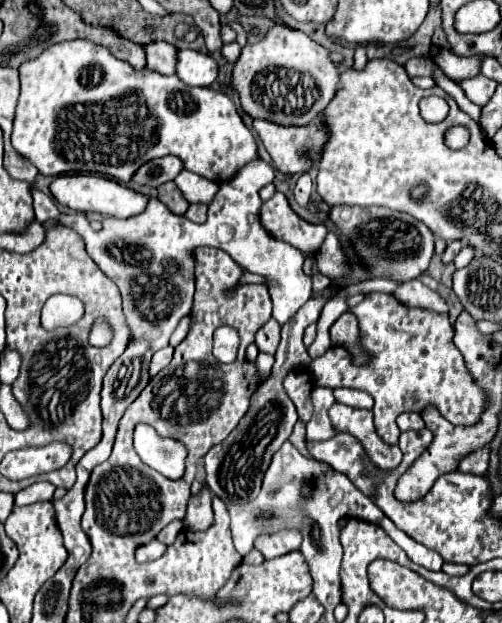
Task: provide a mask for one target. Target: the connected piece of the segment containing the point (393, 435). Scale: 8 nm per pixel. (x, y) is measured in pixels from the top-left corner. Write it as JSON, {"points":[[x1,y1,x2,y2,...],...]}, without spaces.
{"points":[[379,292,365,294,365,300,355,308,351,308,351,312,359,320,363,350,369,354,371,360,367,364,347,364,353,362,353,354,343,347,331,346,323,356,311,360,309,372,317,386,329,386,329,388,347,386,371,394,375,400,373,404,375,430,385,444,395,446,399,442,399,426,395,424,395,418,401,412,423,412,427,406,435,406,443,416,447,416,451,424,475,424,479,420,479,414,483,412,485,406,485,398,483,392,479,392,477,386,471,382,471,376,465,370,463,356,453,344,453,328,449,324,447,314,411,310,395,302,391,294,379,294]]}

